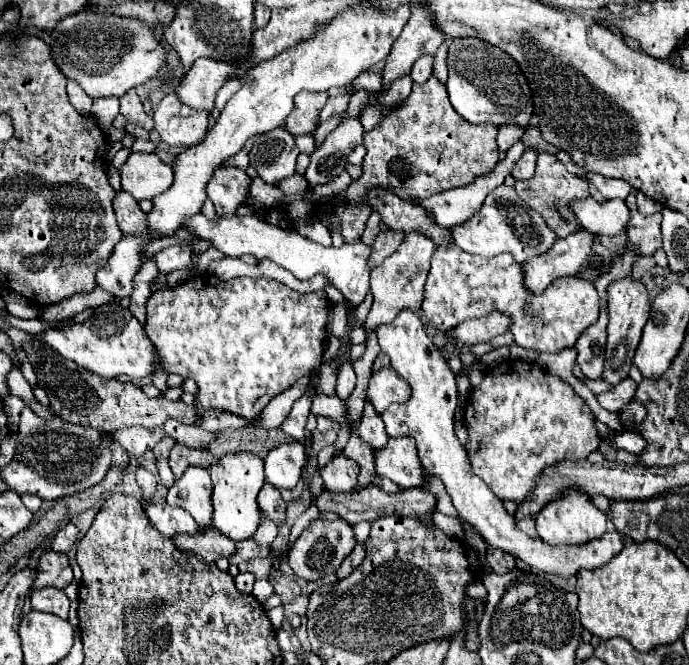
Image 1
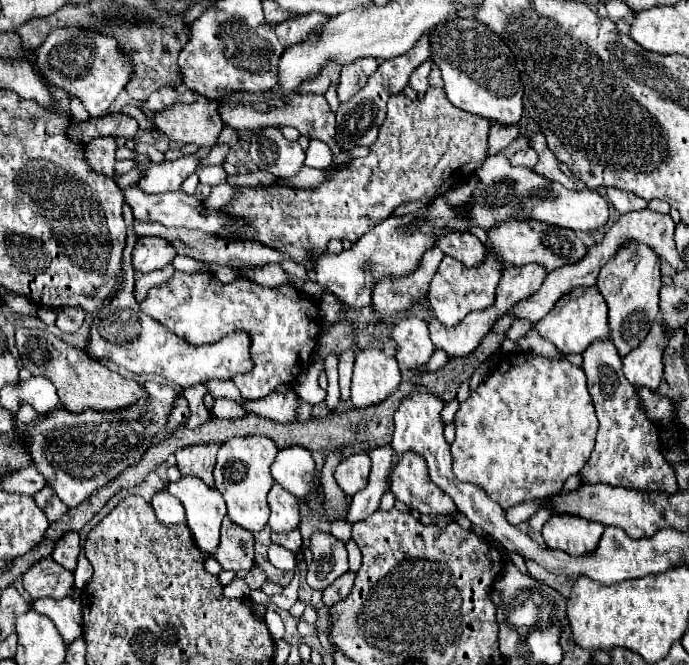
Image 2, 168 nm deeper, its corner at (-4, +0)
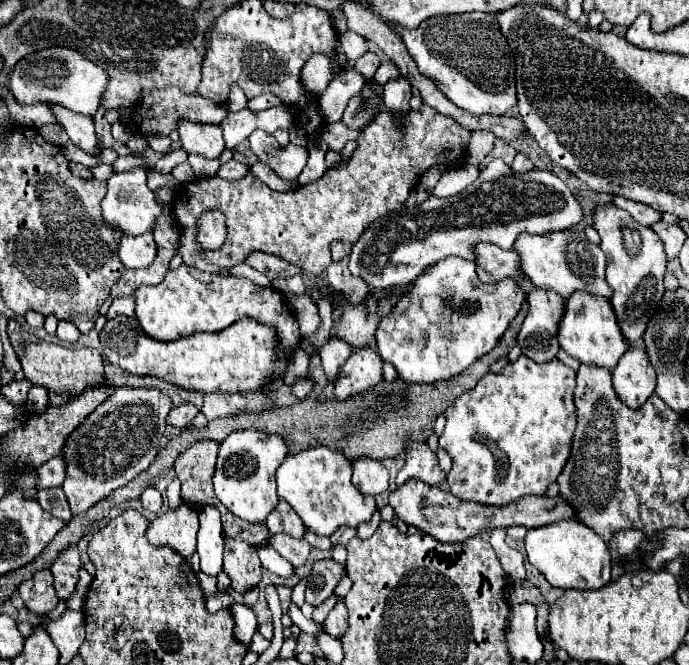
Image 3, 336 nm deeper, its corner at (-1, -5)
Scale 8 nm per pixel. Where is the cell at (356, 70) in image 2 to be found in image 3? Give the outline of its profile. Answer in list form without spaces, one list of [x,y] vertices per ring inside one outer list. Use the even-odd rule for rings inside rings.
[[[367,51],[365,55],[361,55],[361,57],[357,59],[357,63],[355,63],[355,69],[357,69],[359,73],[363,73],[367,79],[371,79],[371,77],[373,77],[373,73],[379,69],[379,65],[381,65],[381,59],[379,59],[379,55],[375,55],[375,53]]]

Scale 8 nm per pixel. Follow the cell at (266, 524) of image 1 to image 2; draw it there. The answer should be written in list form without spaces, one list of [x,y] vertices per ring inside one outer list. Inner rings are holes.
[[[298,528],[292,532],[272,532],[272,542],[296,552],[302,546],[302,536],[300,536]]]

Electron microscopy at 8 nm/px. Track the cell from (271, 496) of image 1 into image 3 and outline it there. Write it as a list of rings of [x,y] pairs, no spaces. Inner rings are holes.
[[[279,499],[277,507],[269,513],[267,527],[273,535],[275,533],[287,533],[295,539],[303,539],[303,535],[305,535],[305,525],[299,521],[299,515],[283,499]]]

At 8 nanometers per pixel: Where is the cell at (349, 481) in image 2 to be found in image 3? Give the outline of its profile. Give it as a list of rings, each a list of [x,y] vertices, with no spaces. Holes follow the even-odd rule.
[[[357,459],[353,463],[353,483],[365,495],[379,495],[389,489],[389,471],[375,459]]]

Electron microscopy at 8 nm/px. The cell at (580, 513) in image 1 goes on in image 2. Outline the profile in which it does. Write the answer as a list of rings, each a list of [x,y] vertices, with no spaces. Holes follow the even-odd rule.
[[[552,516],[542,528],[542,536],[548,548],[564,550],[574,556],[592,552],[598,546],[602,532],[602,524],[594,524],[578,516]]]

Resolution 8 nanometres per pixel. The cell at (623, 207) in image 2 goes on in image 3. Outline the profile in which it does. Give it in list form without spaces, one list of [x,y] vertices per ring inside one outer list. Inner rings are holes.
[[[613,197],[613,203],[619,205],[621,209],[629,211],[641,225],[653,225],[657,221],[661,221],[661,213],[651,209],[649,205],[643,205],[643,203],[635,203],[631,199],[623,199],[623,197]]]

